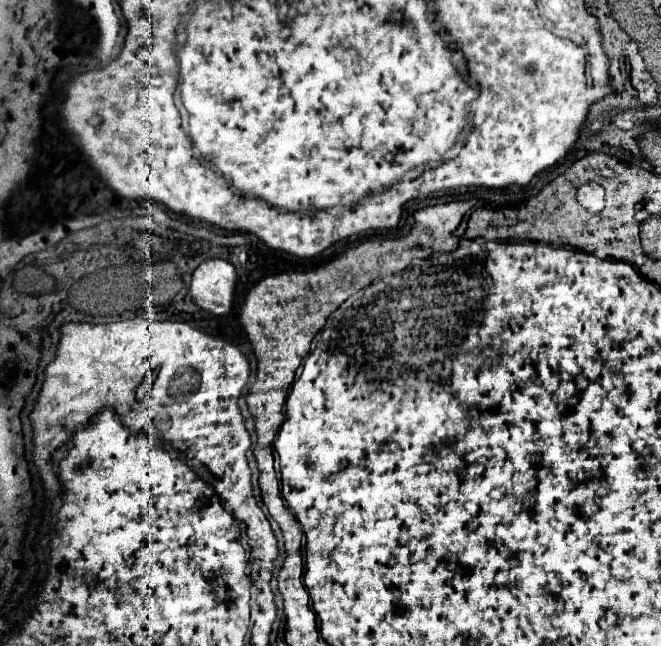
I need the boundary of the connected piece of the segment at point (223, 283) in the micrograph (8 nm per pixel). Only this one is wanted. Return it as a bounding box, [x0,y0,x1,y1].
[190,260,236,314]

